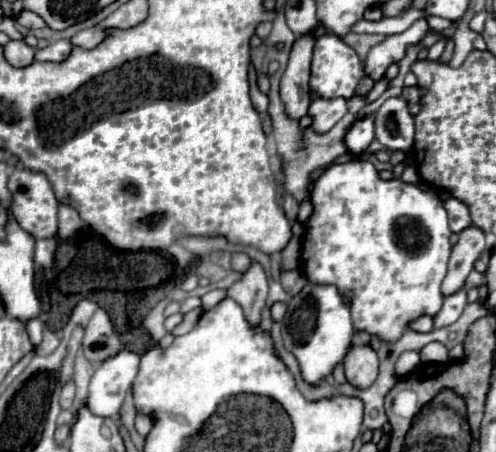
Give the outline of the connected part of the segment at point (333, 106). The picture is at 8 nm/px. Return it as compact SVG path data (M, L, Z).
M315 99L309 109L311 127L315 133L327 133L345 113L347 113L347 101L345 99Z

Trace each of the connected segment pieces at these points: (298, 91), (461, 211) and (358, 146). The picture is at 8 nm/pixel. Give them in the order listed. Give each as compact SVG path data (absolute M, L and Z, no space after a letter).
M315 33L297 37L289 55L289 65L281 77L281 99L285 103L287 115L293 119L305 117L311 103L309 71L313 47L315 47Z
M449 197L445 201L445 209L449 213L449 227L453 233L461 233L463 229L467 229L471 225L471 217L469 217L469 209L465 203L461 203L455 197Z
M365 117L365 119L357 119L353 123L353 127L349 129L349 133L345 135L345 147L351 155L361 155L373 141L373 119Z

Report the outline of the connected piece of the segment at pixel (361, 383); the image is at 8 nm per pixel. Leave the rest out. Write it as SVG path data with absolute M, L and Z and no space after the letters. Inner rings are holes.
M353 345L343 359L345 375L351 385L367 389L377 377L377 353L369 345Z

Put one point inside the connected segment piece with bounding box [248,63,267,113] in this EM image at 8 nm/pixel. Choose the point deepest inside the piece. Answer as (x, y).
(259, 99)

